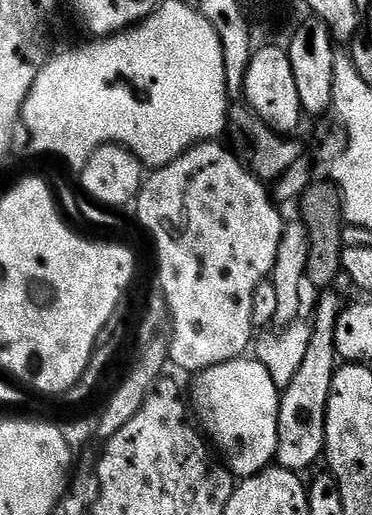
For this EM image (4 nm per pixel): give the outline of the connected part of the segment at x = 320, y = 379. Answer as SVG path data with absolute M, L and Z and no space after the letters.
M332 287L325 288L316 305L316 325L311 326L310 347L306 347L306 359L298 367L294 379L283 386L278 411L278 451L275 464L291 473L303 474L316 460L324 457L326 439L326 407L330 403L330 387L338 368L338 358L332 343L332 331L336 328L336 319L346 301L336 294Z

